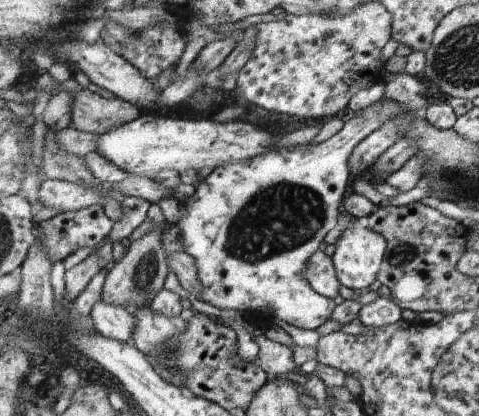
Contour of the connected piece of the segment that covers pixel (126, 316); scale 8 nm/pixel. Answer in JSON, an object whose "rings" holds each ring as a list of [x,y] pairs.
{"rings":[[[98,300],[91,312],[95,330],[114,340],[132,343],[136,330],[136,315],[120,304],[108,304]]]}

